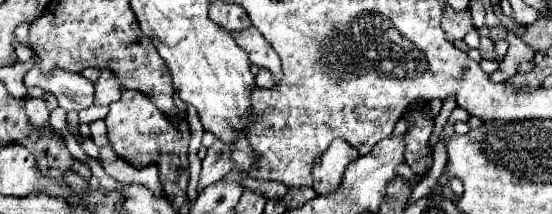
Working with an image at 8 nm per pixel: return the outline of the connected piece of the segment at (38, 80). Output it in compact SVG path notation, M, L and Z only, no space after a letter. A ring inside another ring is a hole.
M39 60L33 64L33 68L27 72L27 88L31 86L39 86L43 88L45 92L51 92L57 100L59 100L59 106L65 108L67 112L69 110L83 110L83 108L89 108L93 104L93 82L85 80L81 74L73 74L73 72L65 72L65 70L59 70L59 68L53 68L49 72L41 72L41 64Z

